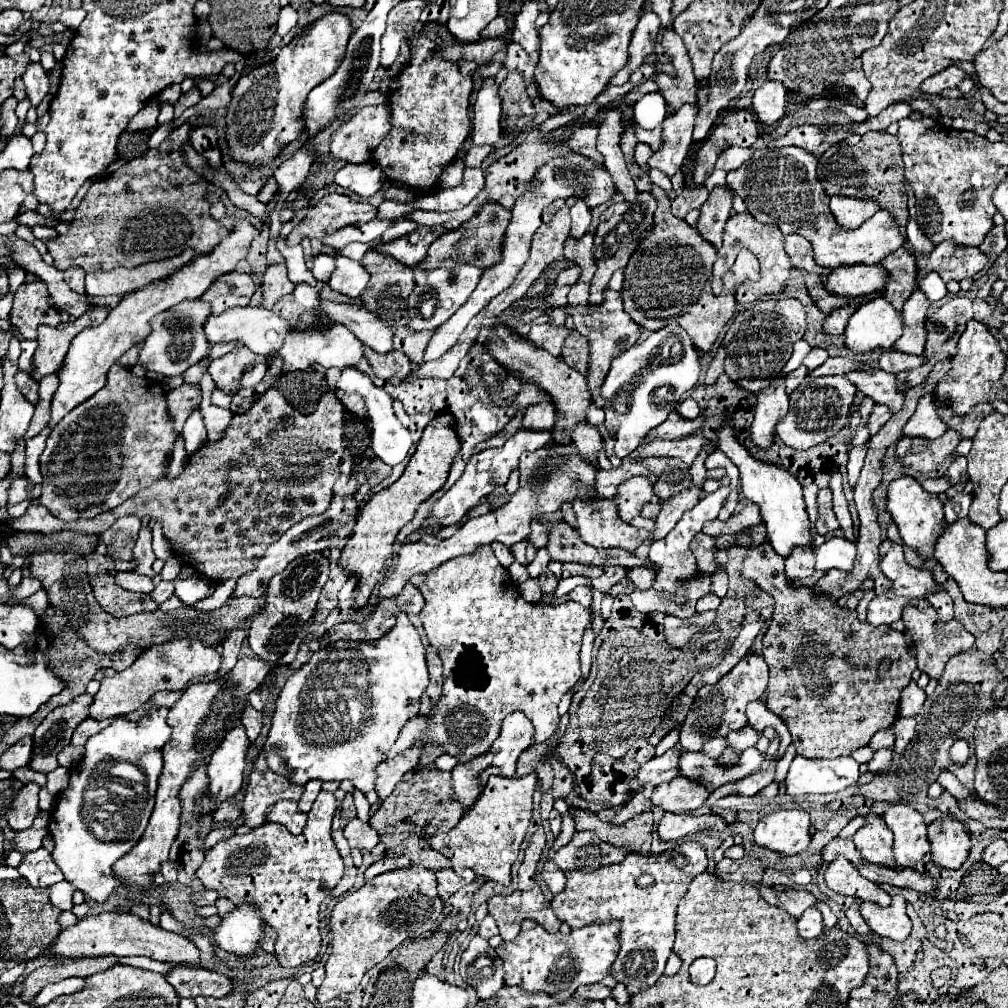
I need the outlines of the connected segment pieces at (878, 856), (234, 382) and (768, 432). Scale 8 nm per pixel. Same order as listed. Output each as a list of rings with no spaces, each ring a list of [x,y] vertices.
[[[869,814],[867,826],[857,830],[857,834],[853,836],[853,842],[861,852],[861,856],[871,864],[899,868],[895,866],[895,860],[893,860],[893,834],[891,830],[887,830],[887,824],[883,822],[881,816]]]
[[[235,348],[219,360],[213,360],[209,374],[217,388],[221,388],[225,394],[235,394],[243,374],[247,372],[247,365],[266,361],[266,356],[252,353],[248,348]]]
[[[783,380],[781,386],[773,386],[771,382],[771,386],[761,390],[757,398],[759,400],[755,406],[755,418],[751,422],[749,432],[753,444],[767,450],[775,442],[775,426],[779,424],[779,420],[785,418],[789,406]]]

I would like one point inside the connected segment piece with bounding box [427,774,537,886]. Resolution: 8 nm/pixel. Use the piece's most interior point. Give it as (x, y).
(487, 840)

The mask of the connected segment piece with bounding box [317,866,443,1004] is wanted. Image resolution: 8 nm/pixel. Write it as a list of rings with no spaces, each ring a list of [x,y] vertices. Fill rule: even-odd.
[[[409,866],[385,872],[355,892],[345,894],[331,912],[331,956],[325,962],[325,980],[317,988],[317,1002],[325,1004],[339,994],[353,992],[363,974],[381,962],[401,942],[429,932],[443,910],[437,894],[437,878],[425,866]]]

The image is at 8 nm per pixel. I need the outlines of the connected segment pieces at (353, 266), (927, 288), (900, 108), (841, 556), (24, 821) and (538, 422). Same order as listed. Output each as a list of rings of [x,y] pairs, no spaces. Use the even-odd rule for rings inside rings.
[[[339,256],[335,260],[335,270],[329,278],[329,286],[335,290],[335,292],[341,292],[341,294],[347,294],[351,298],[357,298],[363,288],[367,286],[369,282],[369,272],[363,268],[361,262],[357,260],[351,260],[347,256]]]
[[[927,274],[927,276],[921,280],[919,288],[927,294],[927,298],[929,298],[931,302],[939,302],[939,300],[943,300],[943,298],[947,296],[945,282],[939,278],[939,274]]]
[[[893,104],[893,106],[889,106],[887,110],[883,110],[877,118],[867,118],[865,122],[861,122],[861,124],[853,124],[853,128],[849,130],[851,134],[865,134],[865,132],[869,132],[869,130],[885,130],[891,122],[897,122],[897,120],[901,120],[901,118],[905,118],[905,116],[909,116],[911,114],[911,108],[909,108],[909,104]]]
[[[833,536],[815,548],[815,560],[817,570],[829,572],[831,568],[839,568],[843,572],[851,572],[855,562],[855,544],[845,538]]]
[[[35,782],[25,784],[17,796],[15,796],[15,804],[7,810],[7,822],[13,830],[25,830],[33,826],[35,816],[41,812],[39,810],[39,786]]]
[[[541,402],[525,410],[523,428],[527,430],[553,430],[555,426],[555,410],[551,402]]]

